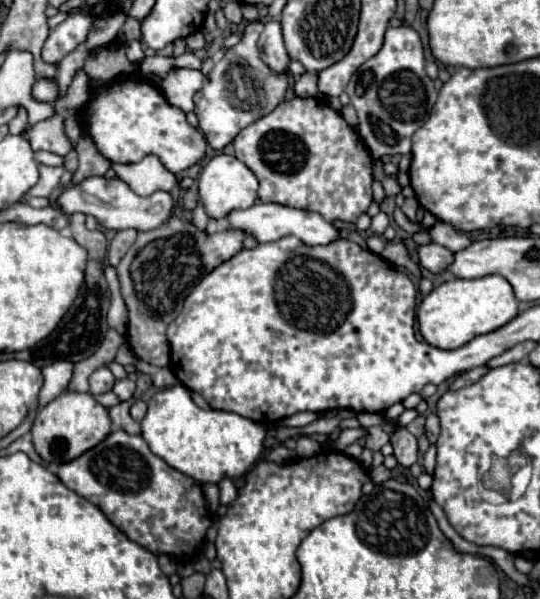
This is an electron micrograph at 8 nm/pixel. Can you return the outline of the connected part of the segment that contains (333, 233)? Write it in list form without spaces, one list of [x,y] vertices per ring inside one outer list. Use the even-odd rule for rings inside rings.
[[[255,203],[249,209],[231,211],[227,221],[231,227],[243,229],[247,235],[253,235],[259,243],[277,241],[285,235],[295,235],[305,245],[329,245],[329,243],[339,239],[339,229],[333,223],[325,221],[323,215],[313,213],[313,211],[305,211],[305,209],[293,209],[293,207],[277,205],[277,203]]]

